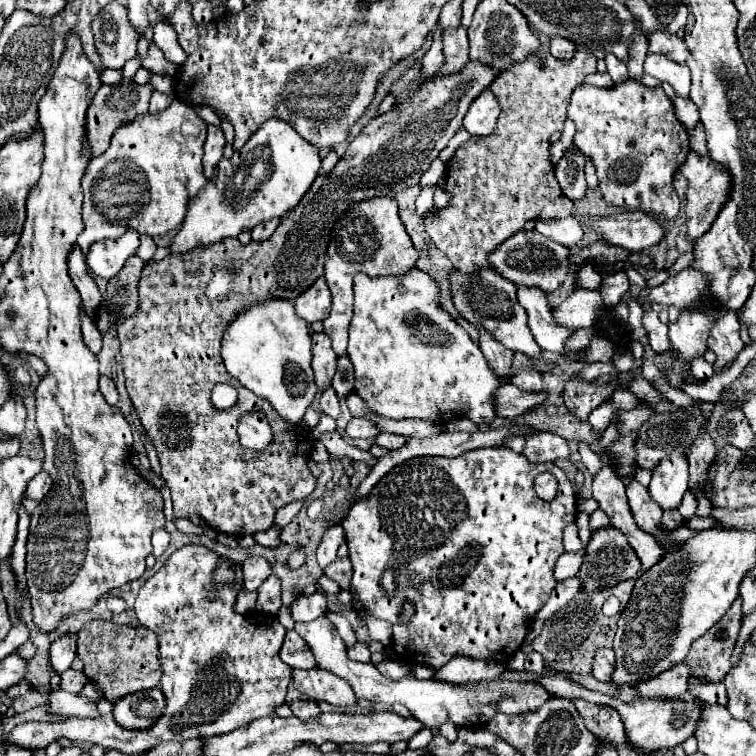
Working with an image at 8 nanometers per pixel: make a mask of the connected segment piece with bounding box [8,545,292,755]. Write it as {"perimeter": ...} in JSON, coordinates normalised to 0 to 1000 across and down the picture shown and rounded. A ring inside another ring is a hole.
{"perimeter":[[[246,721],[228,731],[217,750],[193,766],[185,776],[185,784],[177,798],[177,808],[183,813],[183,821],[204,832],[209,840],[212,851],[212,866],[214,866],[214,898],[209,903],[209,911],[214,911],[220,922],[220,938],[214,948],[198,962],[198,964],[161,964],[151,948],[127,948],[127,951],[103,951],[93,948],[79,956],[29,956],[16,964],[11,972],[11,983],[29,985],[40,993],[45,991],[58,991],[63,983],[77,980],[77,978],[93,978],[93,980],[106,980],[106,983],[127,983],[140,991],[153,991],[167,999],[183,999],[193,996],[193,991],[204,991],[209,983],[217,980],[243,980],[243,978],[257,978],[257,975],[283,975],[294,970],[304,970],[315,962],[328,959],[331,954],[341,948],[352,948],[362,943],[365,935],[370,935],[378,927],[378,911],[386,898],[386,882],[378,880],[370,869],[368,861],[373,856],[378,832],[370,827],[365,816],[352,816],[344,811],[336,813],[315,813],[310,811],[310,795],[312,795],[312,779],[299,776],[299,774],[286,774],[280,769],[283,750],[288,747],[288,739],[294,739],[288,731],[278,729],[275,724],[267,721]],[[286,776],[288,779],[288,792],[275,795],[275,779]]]}

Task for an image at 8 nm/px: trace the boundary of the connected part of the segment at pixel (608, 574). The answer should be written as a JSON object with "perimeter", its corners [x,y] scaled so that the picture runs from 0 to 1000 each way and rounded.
{"perimeter":[[[804,694],[804,697],[796,697],[783,704],[780,718],[772,724],[770,750],[762,758],[762,763],[767,763],[767,769],[770,769],[770,782],[786,784],[791,779],[812,776],[820,769],[841,766],[844,761],[847,761],[847,742],[820,700],[812,700],[810,694]]]}

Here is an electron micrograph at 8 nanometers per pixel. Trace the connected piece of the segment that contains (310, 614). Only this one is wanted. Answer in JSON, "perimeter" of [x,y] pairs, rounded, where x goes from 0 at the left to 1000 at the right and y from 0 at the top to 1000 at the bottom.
{"perimeter":[[[418,782],[413,787],[397,787],[384,800],[384,811],[386,811],[389,821],[415,821],[415,819],[426,816],[429,808],[431,808],[431,790],[423,782]]]}

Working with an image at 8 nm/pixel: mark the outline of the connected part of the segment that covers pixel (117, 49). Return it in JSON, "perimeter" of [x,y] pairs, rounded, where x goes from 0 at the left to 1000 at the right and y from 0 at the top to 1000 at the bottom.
{"perimeter":[[[148,1],[122,28],[122,44],[127,49],[127,65],[140,89],[161,91],[167,81],[180,75],[183,44],[169,28],[167,9]]]}

